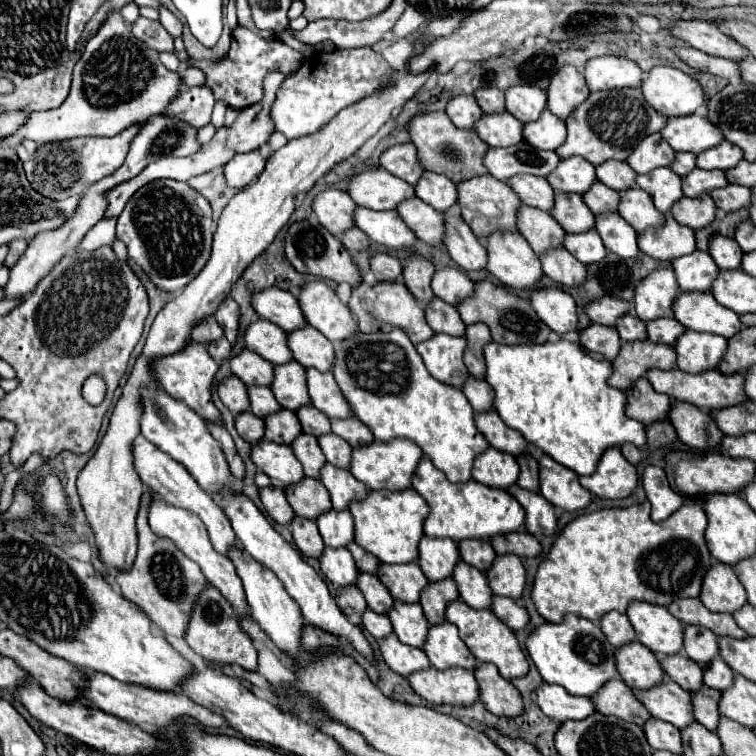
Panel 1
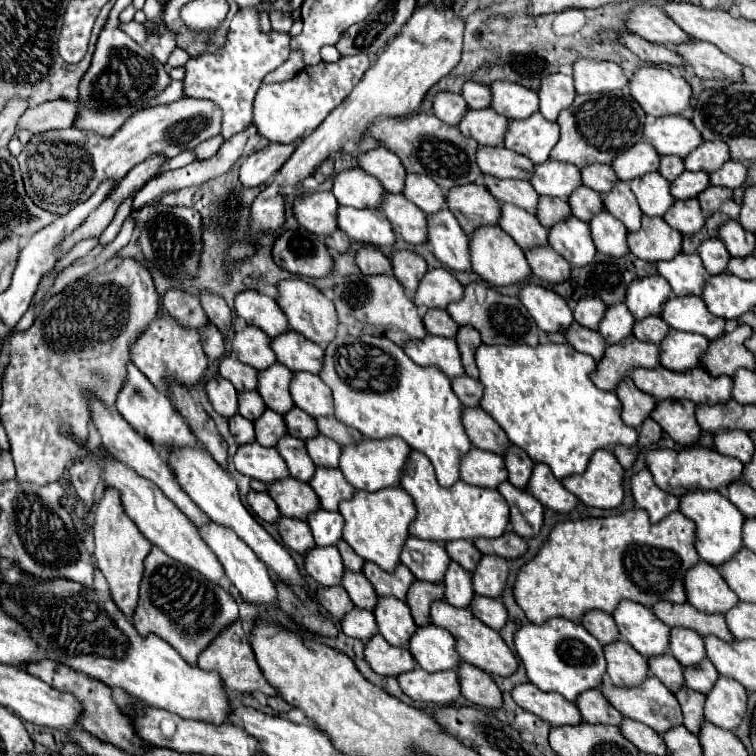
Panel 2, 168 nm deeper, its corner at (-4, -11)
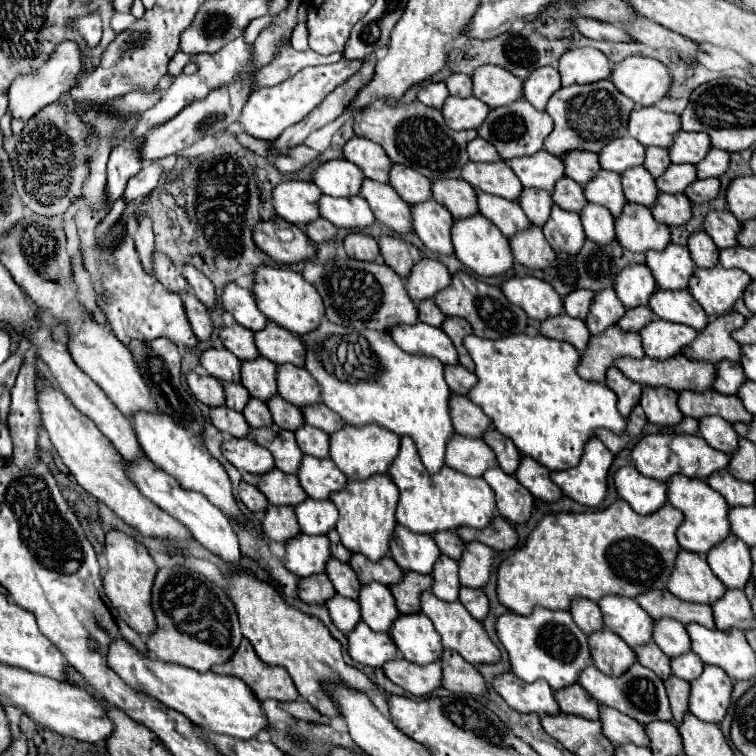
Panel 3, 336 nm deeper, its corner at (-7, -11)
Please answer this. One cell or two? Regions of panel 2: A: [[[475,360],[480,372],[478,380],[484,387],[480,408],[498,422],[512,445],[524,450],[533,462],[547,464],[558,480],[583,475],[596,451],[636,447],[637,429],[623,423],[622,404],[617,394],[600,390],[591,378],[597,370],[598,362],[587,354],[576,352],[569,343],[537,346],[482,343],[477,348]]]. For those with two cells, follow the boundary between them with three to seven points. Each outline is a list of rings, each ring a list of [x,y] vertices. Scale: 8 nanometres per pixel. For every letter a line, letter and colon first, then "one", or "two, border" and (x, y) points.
A: one

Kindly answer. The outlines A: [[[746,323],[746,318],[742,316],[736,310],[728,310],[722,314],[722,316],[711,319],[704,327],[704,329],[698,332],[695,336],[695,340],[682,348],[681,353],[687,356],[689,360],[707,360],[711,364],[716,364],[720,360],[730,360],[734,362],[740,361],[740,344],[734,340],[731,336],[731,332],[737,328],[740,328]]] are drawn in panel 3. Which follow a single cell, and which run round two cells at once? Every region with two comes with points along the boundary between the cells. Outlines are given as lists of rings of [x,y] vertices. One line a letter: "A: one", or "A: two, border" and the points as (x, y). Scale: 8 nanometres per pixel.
A: one

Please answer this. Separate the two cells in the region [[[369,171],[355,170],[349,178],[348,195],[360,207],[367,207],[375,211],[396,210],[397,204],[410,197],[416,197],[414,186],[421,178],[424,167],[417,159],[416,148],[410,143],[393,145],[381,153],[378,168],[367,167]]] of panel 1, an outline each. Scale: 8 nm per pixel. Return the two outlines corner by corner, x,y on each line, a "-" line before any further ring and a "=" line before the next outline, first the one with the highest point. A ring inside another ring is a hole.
410,142
385,149
378,159
378,166
414,186
426,170
417,159
416,148
=
367,167
369,171
355,170
349,178
348,195
360,207
375,211
396,210
397,204
416,197
414,185
388,173
386,169

